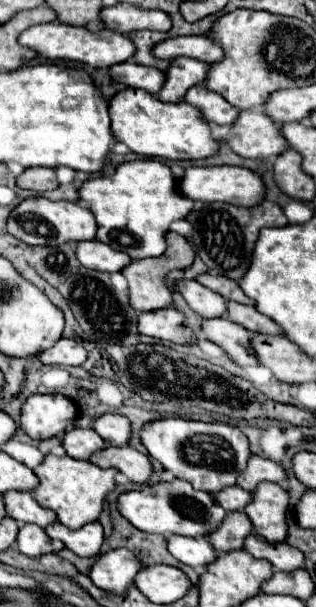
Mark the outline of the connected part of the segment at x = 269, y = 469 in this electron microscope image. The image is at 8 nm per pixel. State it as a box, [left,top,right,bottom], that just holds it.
[238,456,288,492]

